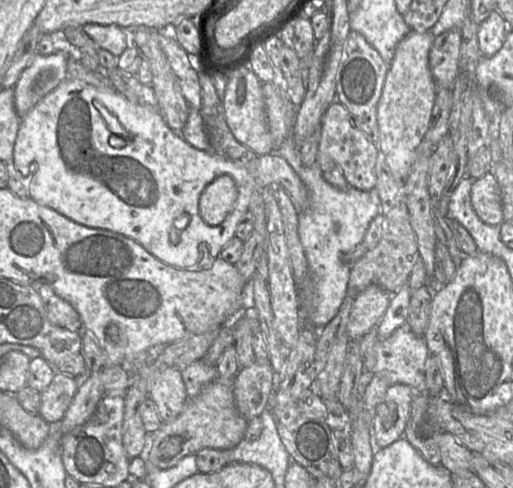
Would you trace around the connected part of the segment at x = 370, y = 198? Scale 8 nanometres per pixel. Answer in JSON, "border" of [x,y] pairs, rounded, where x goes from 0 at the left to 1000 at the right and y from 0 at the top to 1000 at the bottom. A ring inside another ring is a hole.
{"border":[[[561,281],[540,314],[561,332],[600,389],[598,420],[581,443],[581,475],[616,590],[616,631],[600,641],[600,668],[626,674],[657,645],[676,605],[684,543],[667,533],[667,523],[706,496],[721,455],[743,436],[743,412],[731,383],[719,391],[688,383],[659,387],[637,373],[618,332],[606,340],[591,336],[571,281]],[[651,459],[663,459],[663,469],[653,471]]]}

